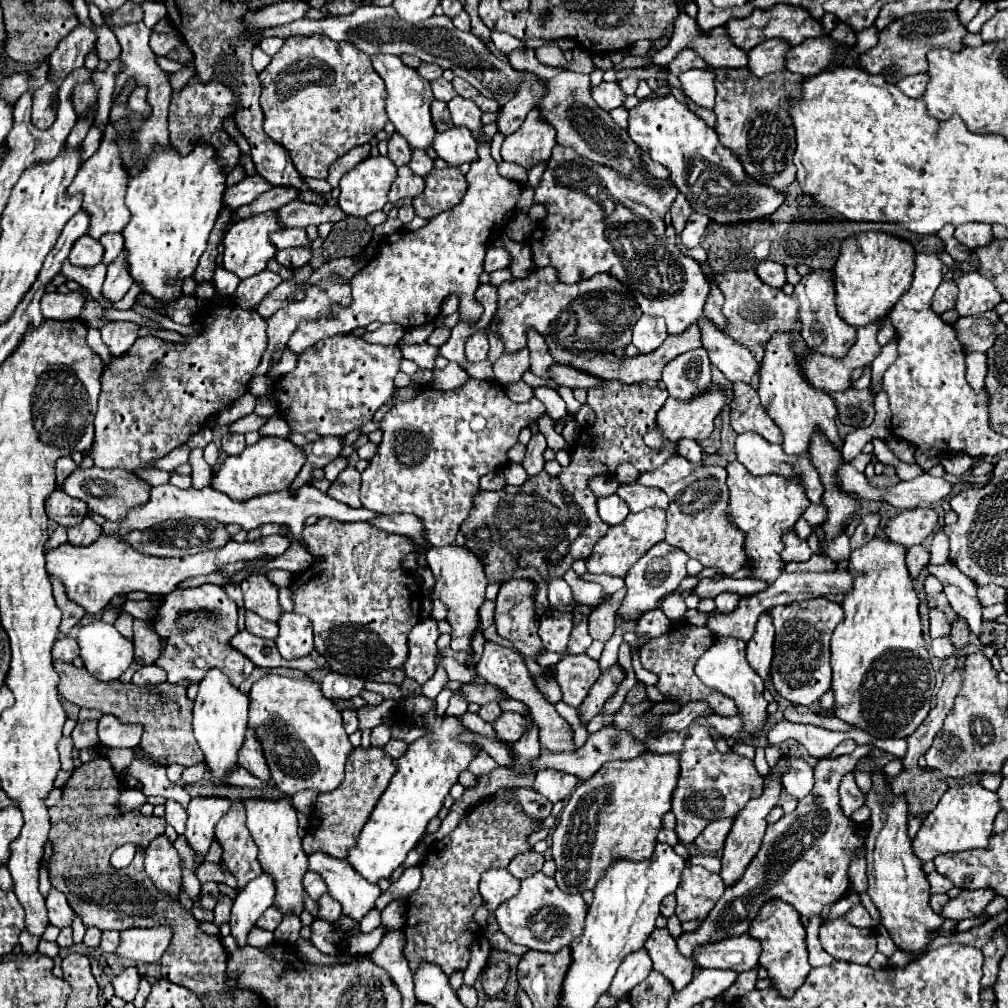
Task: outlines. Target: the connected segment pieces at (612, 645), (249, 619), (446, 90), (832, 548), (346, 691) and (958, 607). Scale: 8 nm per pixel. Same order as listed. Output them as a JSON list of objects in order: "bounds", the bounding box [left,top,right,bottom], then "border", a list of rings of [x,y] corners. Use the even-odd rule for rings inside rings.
[{"bounds":[599,622,637,670],"border":[[[617,622],[615,634],[613,634],[613,638],[605,644],[603,654],[601,654],[601,658],[599,658],[601,670],[607,670],[609,666],[613,666],[613,664],[617,662],[617,650],[619,650],[619,646],[621,646],[621,642],[623,642],[623,634],[635,630],[635,626],[637,626],[637,622],[633,622],[633,626],[625,626],[625,622]]]},{"bounds":[245,612,277,640],"border":[[[251,612],[245,614],[245,630],[249,630],[251,634],[257,634],[261,638],[271,638],[271,640],[277,638],[277,624],[269,622],[257,614],[251,614]]]},{"bounds":[431,78,457,102],"border":[[[443,78],[433,80],[433,82],[431,82],[431,88],[433,88],[433,96],[435,96],[437,100],[443,100],[443,102],[449,102],[451,98],[457,96],[455,88],[451,86],[451,82],[447,82],[447,80],[443,80]]]},{"bounds":[823,532,851,562],"border":[[[841,532],[835,540],[827,542],[823,546],[825,554],[833,560],[833,562],[841,562],[841,560],[847,560],[849,554],[851,554],[851,548],[849,548],[849,536],[845,532]]]},{"bounds":[323,670,363,700],"border":[[[329,670],[329,674],[323,678],[323,694],[333,700],[351,700],[353,696],[359,696],[363,690],[363,678],[357,676],[345,676],[339,672]]]},{"bounds":[943,584,983,636],"border":[[[951,584],[943,586],[943,592],[947,594],[949,604],[953,606],[953,610],[959,616],[965,616],[971,632],[979,636],[981,634],[981,620],[983,620],[983,606],[981,606],[981,602],[971,598],[971,596],[967,596],[957,586],[951,586]]]}]

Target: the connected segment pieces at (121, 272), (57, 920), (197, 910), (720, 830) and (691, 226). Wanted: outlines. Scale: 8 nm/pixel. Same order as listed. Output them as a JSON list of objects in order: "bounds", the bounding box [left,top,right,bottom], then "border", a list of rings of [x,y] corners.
[{"bounds":[101,254,133,302],"border":[[[121,254],[117,258],[117,262],[107,266],[107,278],[103,282],[101,292],[103,292],[103,298],[107,298],[109,302],[121,300],[127,294],[127,290],[133,286],[133,282],[129,282],[129,274],[125,274],[125,260],[123,258],[125,256]]]},{"bounds":[47,888,73,928],"border":[[[51,888],[49,896],[47,896],[47,910],[49,910],[49,922],[53,926],[65,928],[65,926],[73,924],[73,910],[59,890]]]},{"bounds":[191,896,213,922],"border":[[[199,896],[193,900],[193,908],[191,908],[193,916],[197,922],[213,922],[213,910],[205,910],[201,904],[199,904]]]},{"bounds":[695,818,735,854],"border":[[[719,818],[719,820],[713,820],[697,838],[695,838],[695,846],[697,850],[709,854],[709,852],[719,852],[723,850],[725,846],[725,838],[733,826],[735,818]]]},{"bounds":[681,212,709,248],"border":[[[693,212],[693,214],[687,218],[685,230],[681,232],[681,244],[683,244],[685,248],[695,248],[695,246],[699,246],[699,240],[701,240],[707,224],[709,224],[709,218],[705,218],[705,214]]]}]

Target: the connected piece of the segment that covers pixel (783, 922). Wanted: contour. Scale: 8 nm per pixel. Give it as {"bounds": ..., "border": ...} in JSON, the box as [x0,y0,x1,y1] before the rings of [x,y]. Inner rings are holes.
{"bounds":[749,902,811,998],"border":[[[767,902],[761,910],[759,916],[751,922],[749,934],[761,942],[761,956],[759,956],[759,966],[763,966],[771,978],[773,988],[783,998],[791,998],[805,982],[811,964],[807,960],[807,946],[805,946],[805,928],[801,924],[799,914],[793,910],[793,906],[785,902]]]}

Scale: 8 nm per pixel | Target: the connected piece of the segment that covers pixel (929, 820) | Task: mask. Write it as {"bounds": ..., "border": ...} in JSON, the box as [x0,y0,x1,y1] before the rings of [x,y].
{"bounds":[913,784,1001,862],"border":[[[979,784],[951,786],[937,804],[937,808],[923,820],[917,838],[913,842],[913,852],[921,862],[929,862],[939,854],[985,848],[989,836],[993,834],[993,820],[999,812],[1001,802],[995,792],[989,792]]]}

